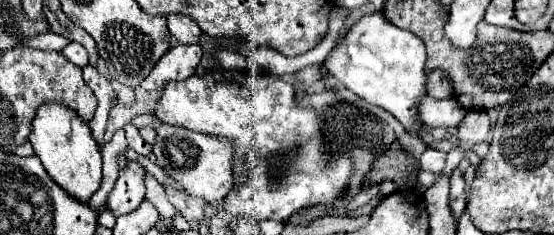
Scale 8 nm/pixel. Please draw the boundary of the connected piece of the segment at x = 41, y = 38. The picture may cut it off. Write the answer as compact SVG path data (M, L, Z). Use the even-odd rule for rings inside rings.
M41 33L35 39L21 39L19 41L23 47L31 47L31 49L41 49L41 51L61 51L69 39L63 39L61 35L55 33Z

